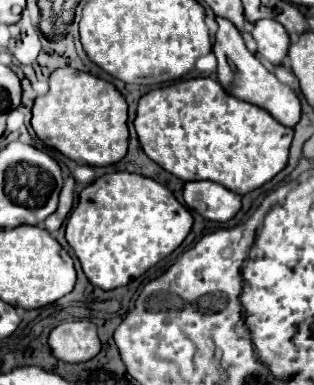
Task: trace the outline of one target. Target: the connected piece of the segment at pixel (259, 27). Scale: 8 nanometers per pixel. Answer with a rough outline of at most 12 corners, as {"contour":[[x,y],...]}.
{"contour":[[260,19],[252,37],[258,53],[280,65],[290,37],[274,19]]}

